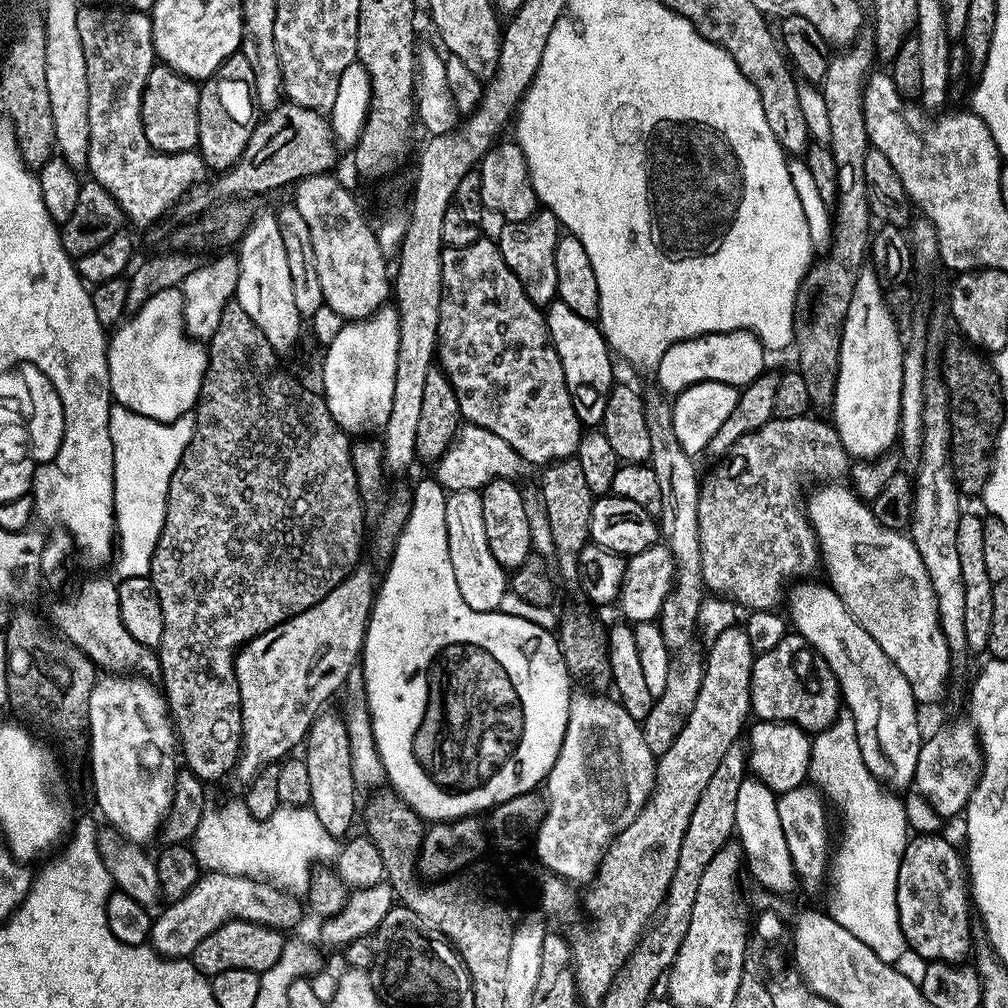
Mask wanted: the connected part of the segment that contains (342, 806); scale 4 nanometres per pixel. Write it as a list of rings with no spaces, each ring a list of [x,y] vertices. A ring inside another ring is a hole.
[[[325,710],[316,717],[302,745],[302,759],[310,774],[310,807],[314,814],[330,835],[347,837],[347,832],[352,828],[352,819],[356,816],[358,787],[351,769],[350,738],[347,736],[345,717],[340,712]]]

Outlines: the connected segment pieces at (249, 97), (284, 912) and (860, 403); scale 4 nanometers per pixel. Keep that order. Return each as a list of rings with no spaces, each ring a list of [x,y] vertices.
[[[235,52],[230,58],[218,66],[218,70],[200,84],[200,101],[198,102],[198,152],[204,157],[209,169],[217,168],[223,174],[233,168],[242,158],[242,150],[246,150],[246,142],[250,142],[252,130],[258,123],[258,109],[254,99],[254,70],[250,70],[250,62],[246,62],[244,53]]]
[[[220,872],[201,875],[198,883],[182,898],[171,901],[168,908],[161,907],[152,922],[151,947],[165,958],[188,958],[206,937],[231,920],[248,920],[263,924],[265,928],[285,930],[300,920],[300,904],[288,900],[289,893],[276,886],[256,889],[249,877],[231,876]]]
[[[865,266],[860,269],[858,274],[858,282],[854,282],[854,294],[850,298],[850,306],[846,310],[846,322],[842,330],[842,346],[840,347],[840,375],[838,377],[838,404],[840,400],[840,424],[835,425],[836,433],[842,438],[842,446],[848,451],[849,457],[855,458],[857,461],[875,460],[876,457],[884,455],[897,443],[900,435],[900,403],[902,402],[902,358],[904,357],[905,345],[900,344],[901,329],[897,328],[894,318],[890,314],[890,310],[886,306],[886,298],[884,293],[885,285],[881,284],[876,277],[876,271],[871,266]]]

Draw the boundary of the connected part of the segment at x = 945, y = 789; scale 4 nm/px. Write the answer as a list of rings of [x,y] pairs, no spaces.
[[[967,719],[956,720],[925,739],[918,750],[915,791],[938,810],[941,818],[959,817],[967,809],[972,791],[984,772],[984,754],[976,725]]]

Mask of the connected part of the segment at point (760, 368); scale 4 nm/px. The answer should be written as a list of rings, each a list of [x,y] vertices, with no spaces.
[[[744,328],[733,332],[711,332],[670,346],[666,354],[662,354],[660,364],[654,369],[654,376],[660,383],[657,384],[659,391],[665,394],[675,394],[707,380],[732,384],[741,389],[765,371],[764,355],[764,343]]]

